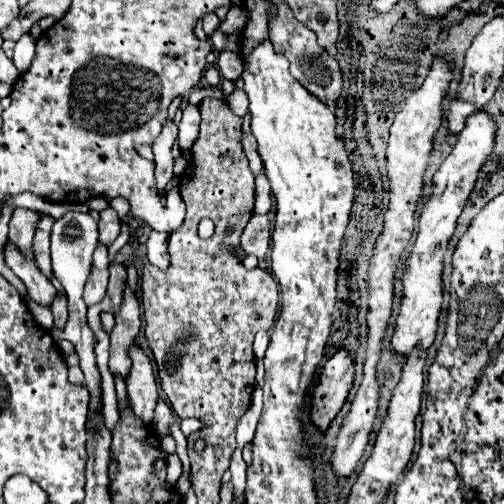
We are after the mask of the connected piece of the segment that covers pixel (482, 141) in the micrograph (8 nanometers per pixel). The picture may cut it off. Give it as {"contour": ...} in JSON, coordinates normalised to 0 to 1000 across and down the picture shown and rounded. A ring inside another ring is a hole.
{"contour":[[[944,218],[929,238],[921,258],[909,266],[909,282],[893,310],[877,321],[873,337],[861,345],[861,377],[833,421],[829,468],[821,496],[806,520],[806,540],[798,548],[802,591],[794,607],[794,623],[786,631],[786,659],[778,667],[778,690],[790,702],[813,702],[825,683],[837,690],[857,687],[869,655],[869,627],[877,619],[877,540],[881,540],[881,504],[889,496],[889,480],[905,456],[909,429],[917,425],[940,369],[948,345],[964,317],[976,306],[980,274],[984,274],[984,238],[964,218]]]}

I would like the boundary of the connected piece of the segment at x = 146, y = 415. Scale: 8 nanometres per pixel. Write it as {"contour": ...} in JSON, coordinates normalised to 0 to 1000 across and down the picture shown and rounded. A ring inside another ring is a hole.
{"contour":[[[258,690],[262,710],[262,734],[250,754],[254,766],[254,790],[262,817],[286,833],[286,841],[298,841],[306,829],[306,806],[313,794],[313,770],[302,742],[302,726],[294,706],[278,690]]]}

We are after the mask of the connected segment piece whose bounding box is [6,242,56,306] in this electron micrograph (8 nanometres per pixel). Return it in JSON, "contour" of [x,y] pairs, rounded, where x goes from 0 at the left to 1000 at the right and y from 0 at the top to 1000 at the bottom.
{"contour":[[[16,480],[12,488],[12,524],[28,536],[28,544],[52,563],[60,591],[79,603],[79,607],[103,607],[103,595],[111,591],[111,571],[103,567],[103,560],[79,540],[75,528],[56,524],[56,516],[40,512],[40,500],[32,500],[32,492],[24,492],[24,484]]]}

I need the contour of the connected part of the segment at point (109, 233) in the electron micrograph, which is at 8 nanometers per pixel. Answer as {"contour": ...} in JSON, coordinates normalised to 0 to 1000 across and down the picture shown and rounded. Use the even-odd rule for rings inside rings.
{"contour":[[[222,413],[198,421],[194,456],[198,456],[198,480],[206,488],[218,488],[234,472],[234,464],[238,464],[238,433]]]}

